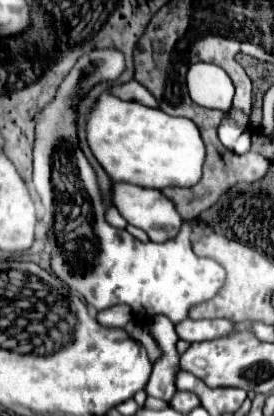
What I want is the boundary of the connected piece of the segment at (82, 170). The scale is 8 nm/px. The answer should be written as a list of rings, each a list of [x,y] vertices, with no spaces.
[[[99,44],[93,52],[87,52],[85,56],[77,60],[75,68],[63,80],[55,100],[43,110],[43,118],[37,124],[37,140],[35,140],[35,150],[33,150],[33,188],[37,190],[39,200],[43,204],[41,220],[47,226],[49,242],[57,246],[53,260],[51,260],[51,268],[65,284],[69,284],[71,290],[81,292],[85,302],[95,306],[97,310],[105,310],[115,304],[129,304],[133,310],[133,316],[141,318],[141,322],[151,320],[155,314],[165,314],[169,316],[173,324],[177,324],[187,318],[187,312],[191,306],[213,298],[219,292],[219,288],[225,282],[223,268],[209,258],[195,256],[195,252],[191,250],[191,236],[193,236],[191,222],[187,220],[183,220],[183,228],[179,230],[179,234],[163,244],[139,242],[127,230],[117,230],[109,226],[103,218],[105,206],[101,204],[95,172],[77,146],[77,124],[75,124],[77,100],[83,94],[87,94],[93,88],[93,84],[103,82],[103,80],[109,80],[109,82],[117,80],[123,68],[125,68],[123,54],[111,48],[109,44]]]

